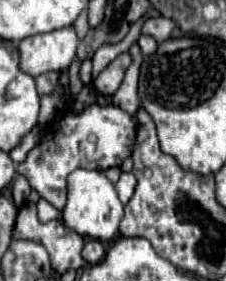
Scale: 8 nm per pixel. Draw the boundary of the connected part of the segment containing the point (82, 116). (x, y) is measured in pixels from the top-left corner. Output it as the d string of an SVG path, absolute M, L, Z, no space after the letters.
M90 104L88 108L84 108L82 112L66 112L56 124L52 124L52 128L40 138L40 142L28 152L26 160L20 162L16 166L16 172L20 176L24 176L32 190L36 190L40 194L40 198L48 200L54 208L62 210L66 204L66 176L76 170L76 168L88 168L88 170L108 170L112 166L120 166L124 158L130 156L132 146L134 146L134 138L136 138L136 124L132 122L132 118L120 110L118 106L100 106L100 104Z

